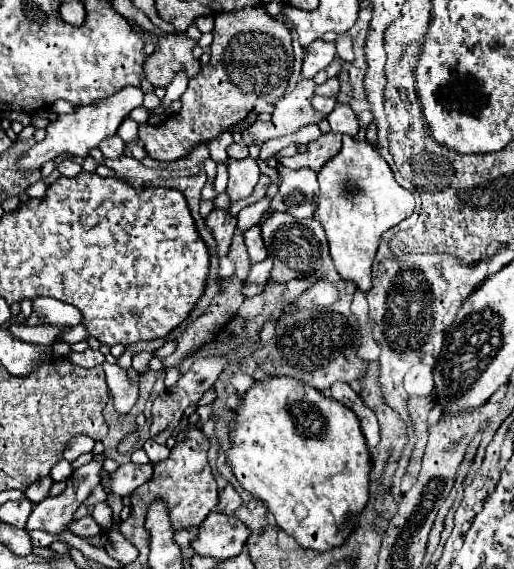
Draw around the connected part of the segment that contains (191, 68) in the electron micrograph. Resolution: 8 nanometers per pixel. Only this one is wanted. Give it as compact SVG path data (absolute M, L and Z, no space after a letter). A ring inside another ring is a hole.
M186 34L158 36L158 48L146 62L146 78L154 88L166 88L178 72L194 78L200 72L200 62L194 58L192 48L198 40Z

